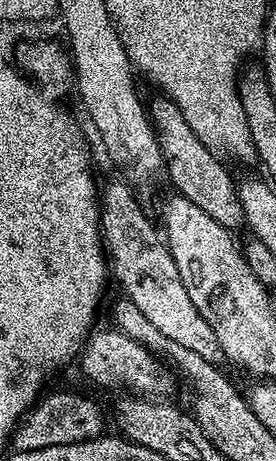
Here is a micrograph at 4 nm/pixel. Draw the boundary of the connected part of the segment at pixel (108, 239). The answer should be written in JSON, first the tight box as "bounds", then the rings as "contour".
{"bounds":[98,182,226,366],"contour":[[[125,182],[122,183],[110,183],[105,189],[103,186],[98,207],[101,240],[111,276],[113,273],[125,292],[125,298],[134,303],[162,335],[211,365],[221,366],[226,358],[218,337],[191,302],[163,234],[140,207],[134,197],[135,192]]]}

